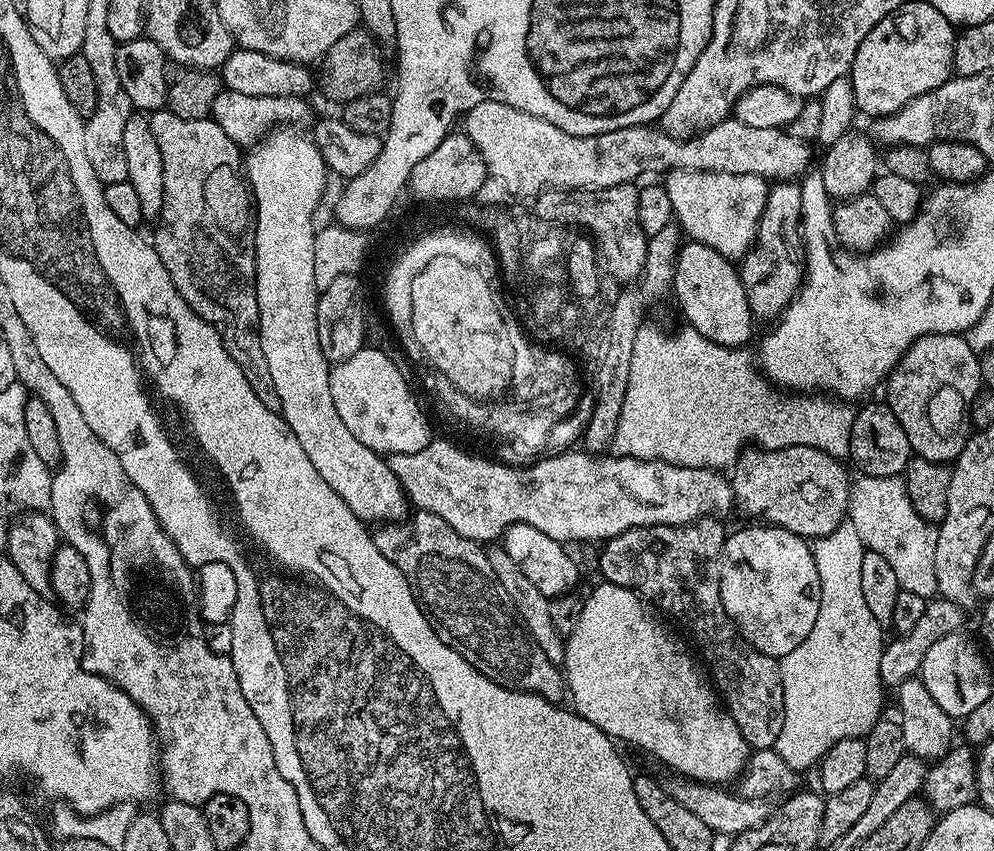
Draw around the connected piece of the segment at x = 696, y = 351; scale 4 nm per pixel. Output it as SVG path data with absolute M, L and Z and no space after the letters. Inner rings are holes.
M646 322L638 330L638 338L634 338L634 354L630 358L630 386L626 386L626 402L622 402L622 414L618 418L618 430L614 441L615 451L619 455L633 456L639 460L661 460L667 464L677 464L687 468L715 468L717 470L731 469L739 460L747 442L770 450L790 446L814 446L839 461L843 461L848 456L850 430L854 426L854 418L857 413L857 409L851 403L839 398L829 398L824 394L781 394L769 383L763 371L754 363L753 353L751 356L747 347L727 348L718 342L710 342L710 338L698 334L698 330L694 330L690 326L683 327L677 332L663 332L662 329L655 328L652 322Z

